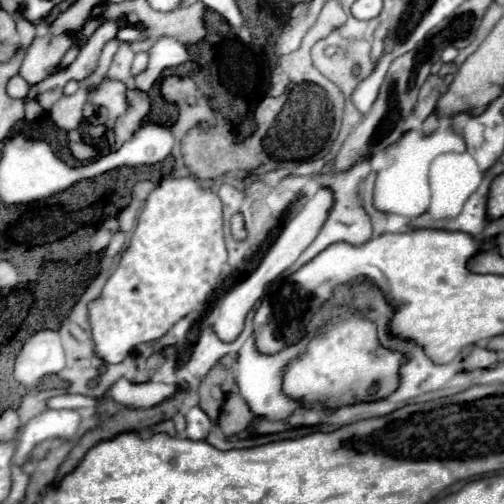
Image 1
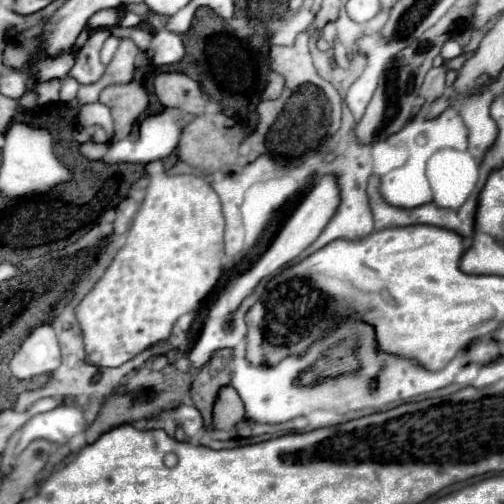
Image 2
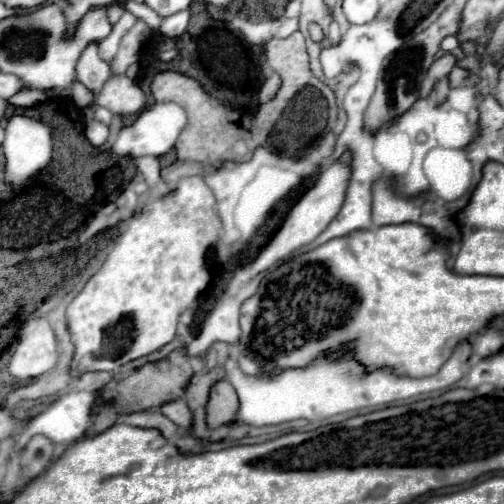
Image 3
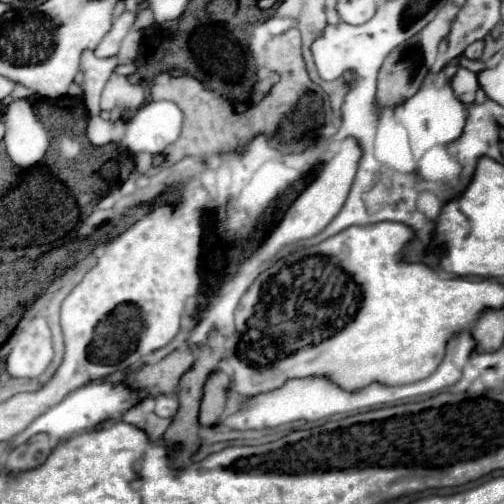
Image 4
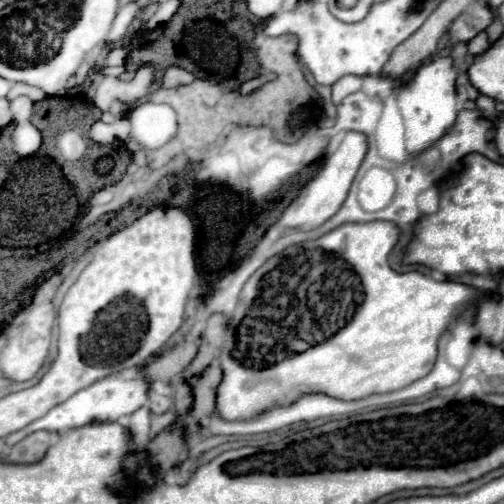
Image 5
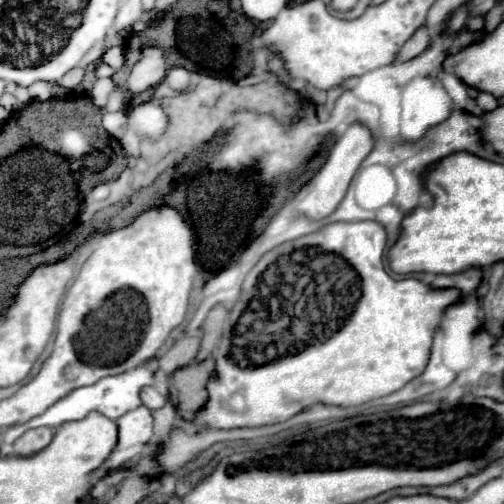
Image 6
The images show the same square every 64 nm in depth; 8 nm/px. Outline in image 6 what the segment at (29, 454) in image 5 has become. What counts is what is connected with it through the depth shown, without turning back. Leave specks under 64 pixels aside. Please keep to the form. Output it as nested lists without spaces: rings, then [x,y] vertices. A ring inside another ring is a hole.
[[[34,428],[34,430],[28,430],[26,434],[22,434],[14,442],[14,454],[16,456],[32,456],[32,454],[40,452],[42,448],[46,448],[50,444],[52,436],[54,436],[52,428]]]

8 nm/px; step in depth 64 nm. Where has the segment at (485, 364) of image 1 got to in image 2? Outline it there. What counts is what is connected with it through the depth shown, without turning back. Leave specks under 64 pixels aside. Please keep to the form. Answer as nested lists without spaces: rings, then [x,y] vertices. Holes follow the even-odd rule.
[[[476,340],[468,346],[468,362],[492,362],[500,356],[500,346],[496,340]]]

